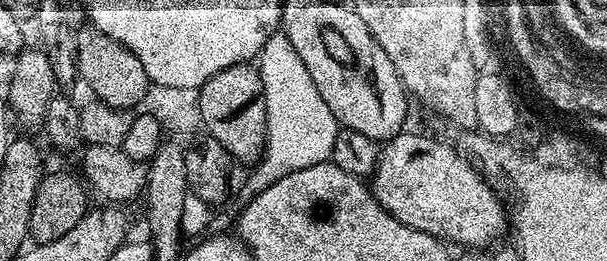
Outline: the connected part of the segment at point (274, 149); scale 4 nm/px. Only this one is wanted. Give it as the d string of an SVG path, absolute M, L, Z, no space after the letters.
M276 34L269 37L259 52L257 67L267 111L267 146L254 169L255 177L239 188L240 201L243 202L252 200L287 174L330 161L333 142L341 127L333 110L325 106L325 98L321 98L317 86L313 86L313 78L309 78L305 62L301 62L287 36Z

